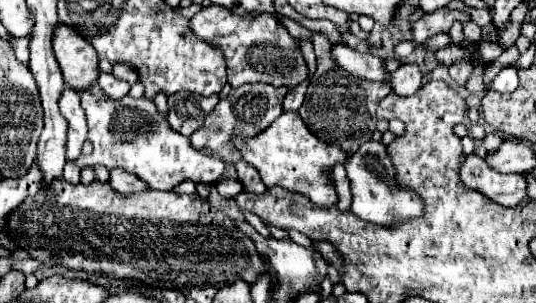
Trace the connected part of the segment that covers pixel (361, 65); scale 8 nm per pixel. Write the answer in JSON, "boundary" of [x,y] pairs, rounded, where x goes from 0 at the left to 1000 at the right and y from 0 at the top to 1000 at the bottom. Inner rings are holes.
{"boundary":[[[631,142],[631,149],[619,149],[616,162],[616,188],[623,188],[627,215],[634,215],[638,228],[646,228],[649,241],[664,248],[664,254],[683,254],[683,261],[694,261],[694,267],[728,267],[728,248],[716,234],[716,215],[713,215],[713,195],[709,188],[698,188],[694,175],[668,175],[668,168],[657,168],[653,155]]]}

